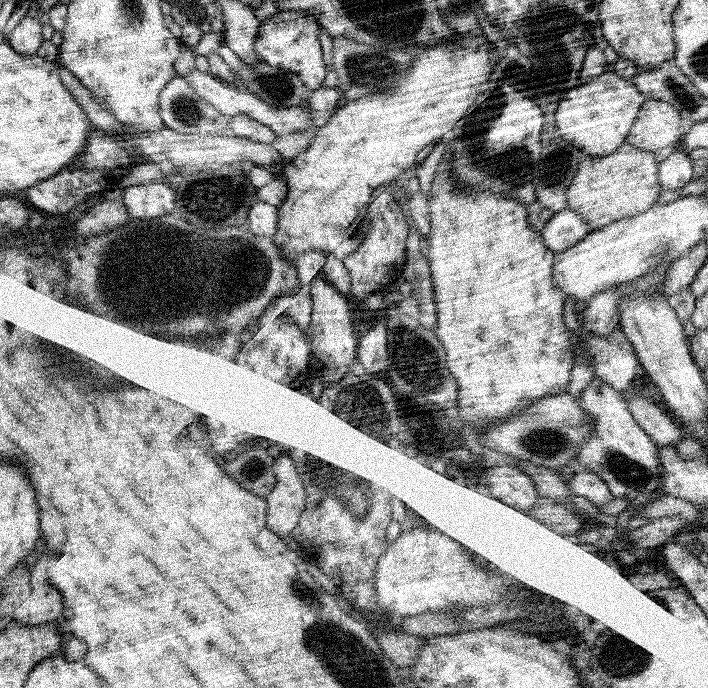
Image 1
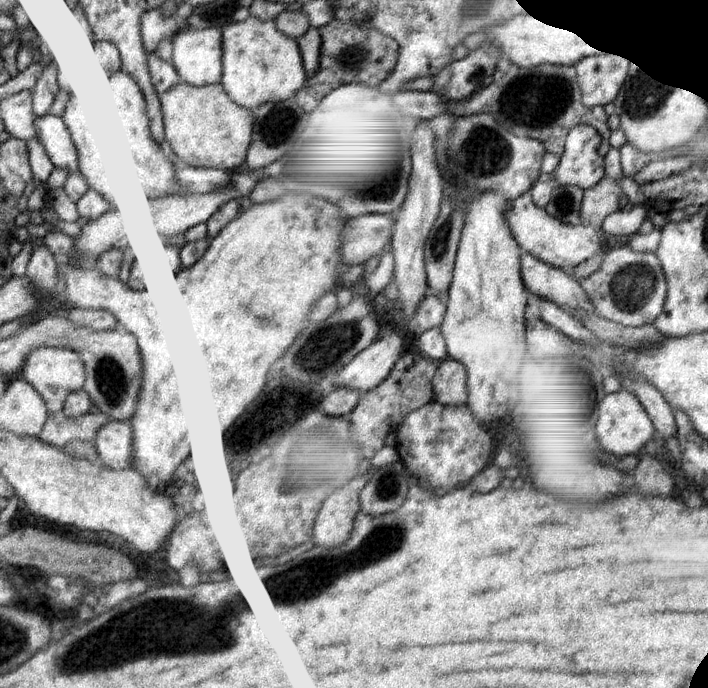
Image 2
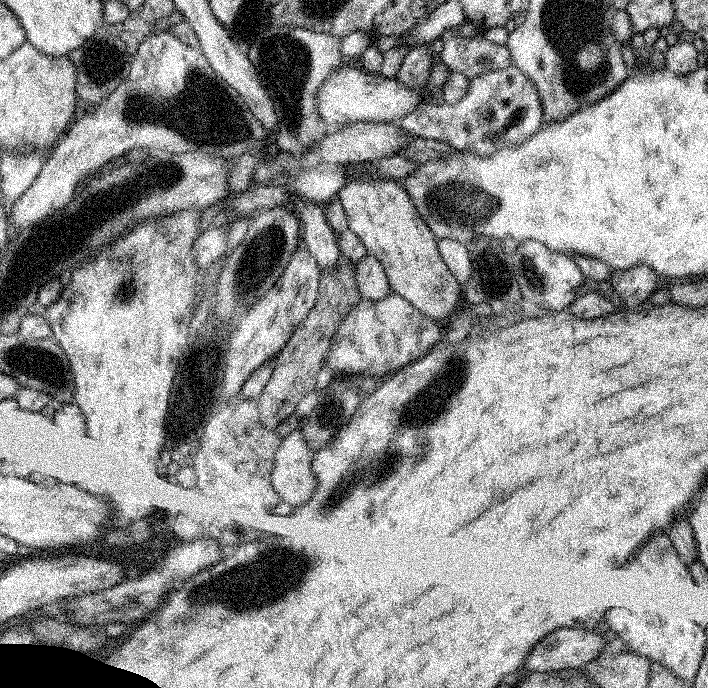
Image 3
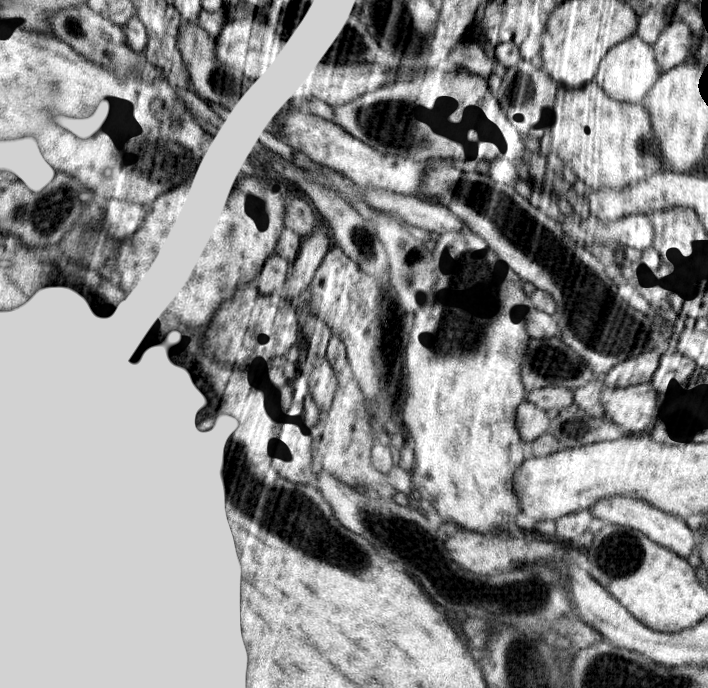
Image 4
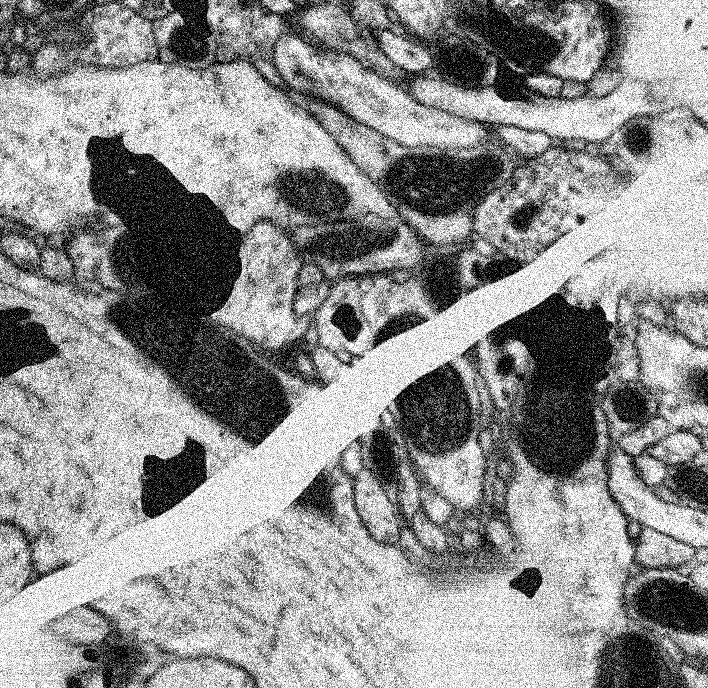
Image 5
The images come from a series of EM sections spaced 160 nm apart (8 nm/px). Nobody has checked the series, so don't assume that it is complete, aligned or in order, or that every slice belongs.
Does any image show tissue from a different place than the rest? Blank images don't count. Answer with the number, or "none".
none

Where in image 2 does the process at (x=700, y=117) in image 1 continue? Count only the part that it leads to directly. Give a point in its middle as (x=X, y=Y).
(x=235, y=8)

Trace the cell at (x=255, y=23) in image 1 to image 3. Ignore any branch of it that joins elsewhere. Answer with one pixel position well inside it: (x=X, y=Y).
(x=416, y=70)

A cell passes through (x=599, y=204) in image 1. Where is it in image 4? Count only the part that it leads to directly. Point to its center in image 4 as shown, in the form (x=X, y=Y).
(x=596, y=139)

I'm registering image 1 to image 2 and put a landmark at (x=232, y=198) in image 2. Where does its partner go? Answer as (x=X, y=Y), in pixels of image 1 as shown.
(x=569, y=236)

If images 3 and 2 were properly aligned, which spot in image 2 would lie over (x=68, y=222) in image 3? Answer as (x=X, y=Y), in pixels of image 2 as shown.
(x=204, y=225)

